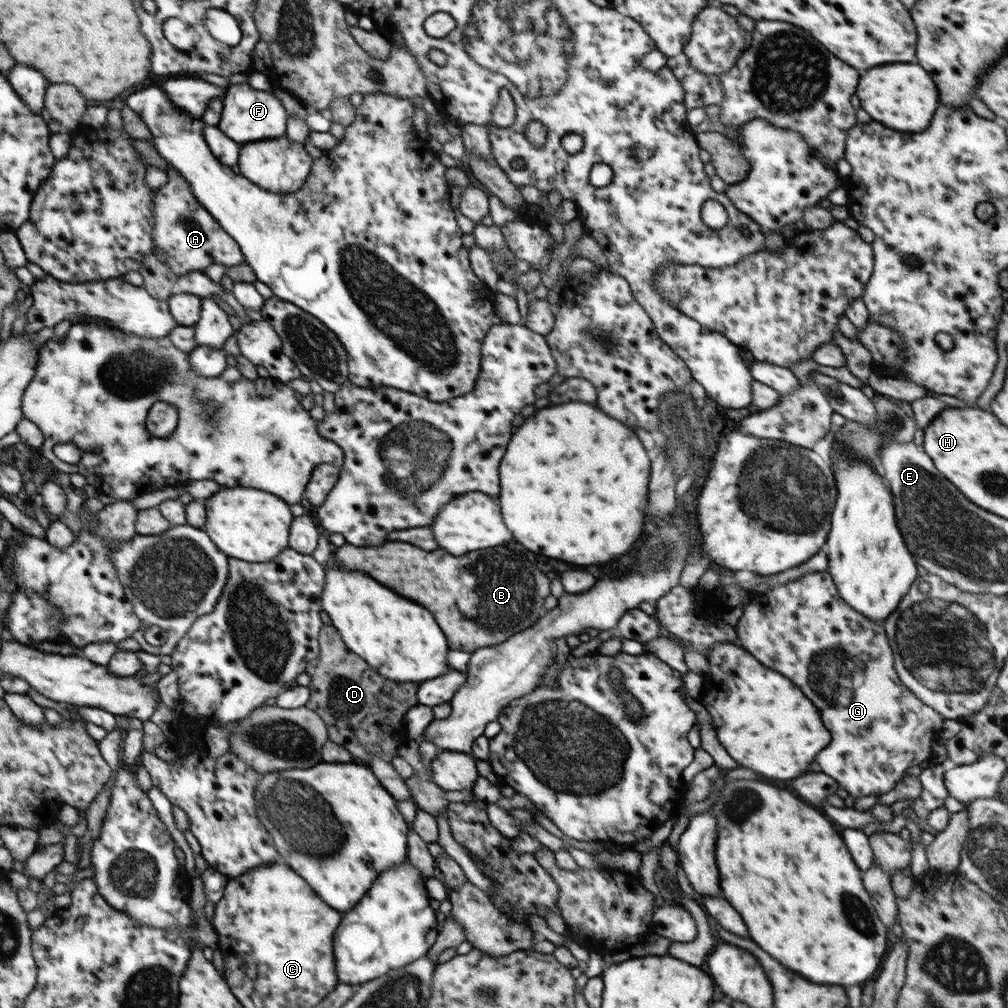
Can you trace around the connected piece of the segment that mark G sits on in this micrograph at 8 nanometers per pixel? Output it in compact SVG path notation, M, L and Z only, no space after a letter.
M816 572L814 574L806 574L794 582L788 582L784 586L773 588L762 596L758 596L756 602L749 602L743 609L743 614L739 619L739 623L735 626L736 634L741 646L746 649L752 656L755 656L763 665L768 668L784 674L786 678L790 678L808 698L810 702L814 702L814 706L818 706L824 726L830 730L832 734L832 742L830 746L826 746L826 750L822 750L822 754L818 754L818 764L822 766L822 772L828 774L836 780L837 784L848 791L850 796L854 798L864 798L864 796L872 796L872 794L882 795L890 792L894 787L901 785L903 778L907 776L906 770L912 766L918 766L921 762L929 761L934 756L932 744L939 738L941 730L944 726L944 718L933 710L930 706L921 702L901 681L894 664L894 651L892 651L888 642L887 632L885 631L885 621L874 621L866 615L854 610L848 605L832 580L831 574L824 572Z

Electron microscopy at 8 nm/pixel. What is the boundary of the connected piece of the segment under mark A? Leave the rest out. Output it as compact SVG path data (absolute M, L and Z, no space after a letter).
M168 170L168 182L156 189L155 200L155 248L164 249L161 257L179 277L200 270L204 272L213 264L232 267L245 264L245 255L239 245L221 227L206 207L198 202L190 190L189 182L178 172L173 177Z

